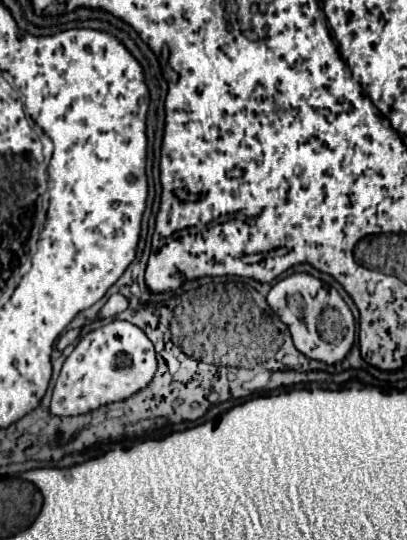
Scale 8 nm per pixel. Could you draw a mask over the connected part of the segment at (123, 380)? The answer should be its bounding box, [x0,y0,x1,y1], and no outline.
[51,319,157,415]

